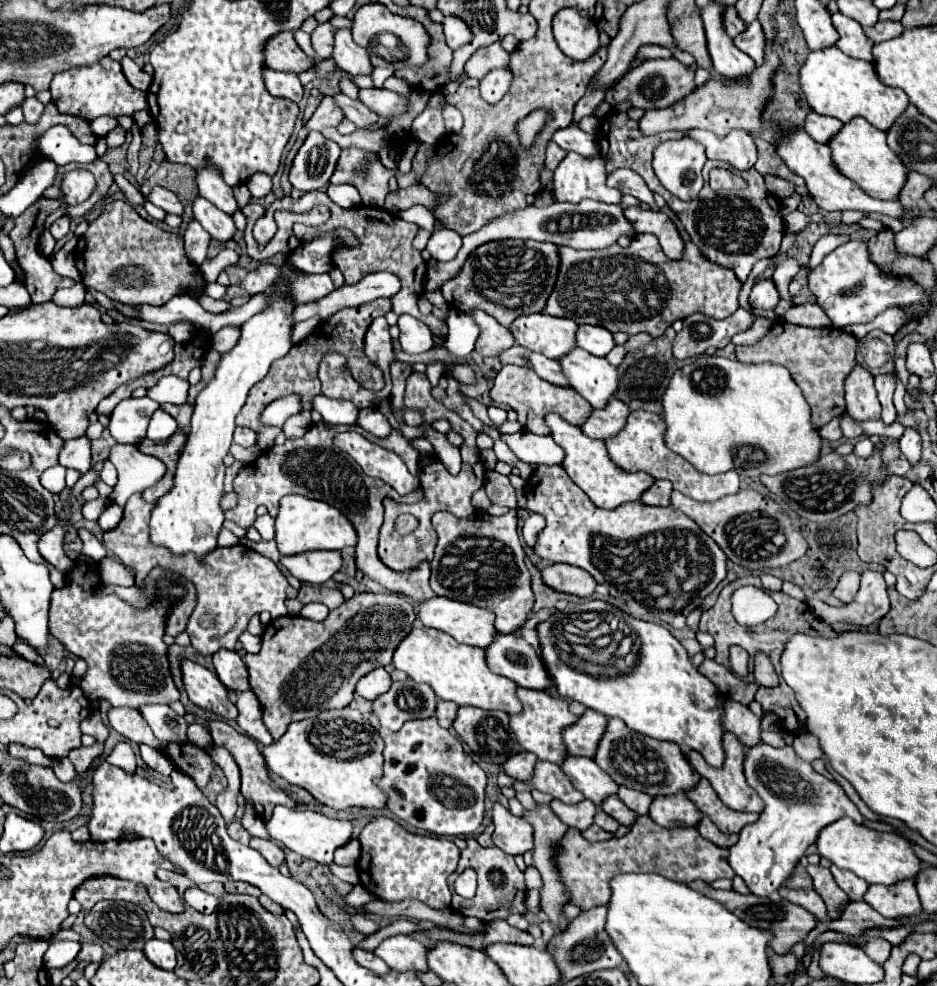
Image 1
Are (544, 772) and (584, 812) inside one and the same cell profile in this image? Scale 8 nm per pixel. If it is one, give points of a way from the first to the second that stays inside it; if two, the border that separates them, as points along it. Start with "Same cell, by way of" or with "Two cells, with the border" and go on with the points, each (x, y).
Two cells, with the border (551, 799), (561, 800), (562, 802), (564, 802), (564, 804), (569, 805), (578, 804), (578, 802), (582, 802), (582, 800), (585, 799)

